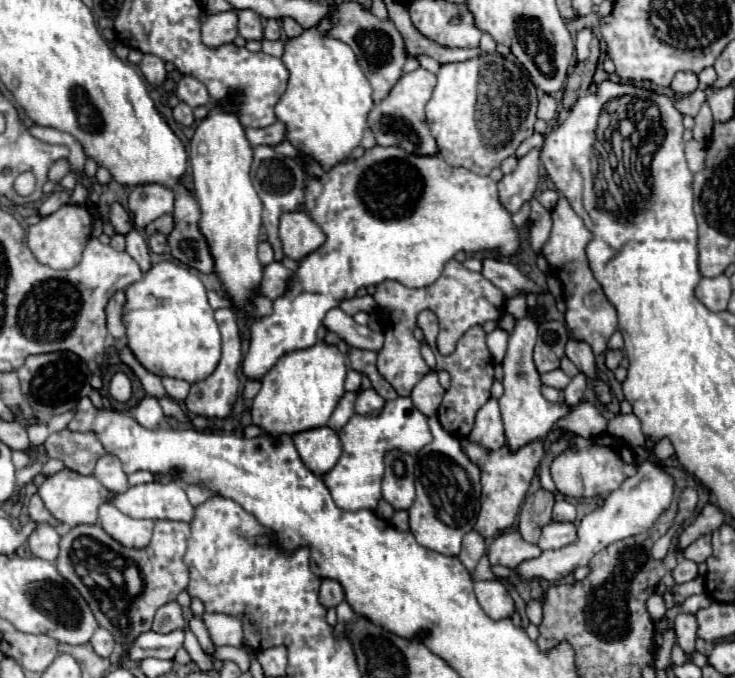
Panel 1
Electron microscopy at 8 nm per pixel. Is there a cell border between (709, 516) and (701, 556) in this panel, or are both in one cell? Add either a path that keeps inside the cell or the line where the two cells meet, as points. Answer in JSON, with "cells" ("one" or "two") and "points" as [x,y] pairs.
{"cells":"two","points":[[681,554],[697,538],[707,534],[712,535]]}

